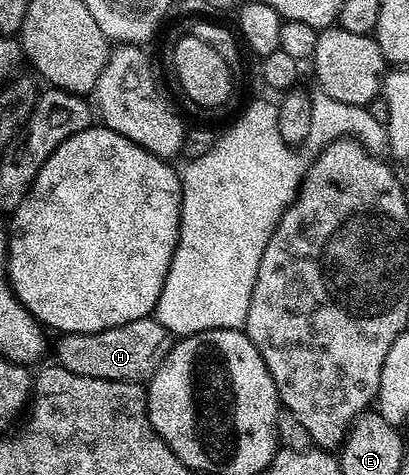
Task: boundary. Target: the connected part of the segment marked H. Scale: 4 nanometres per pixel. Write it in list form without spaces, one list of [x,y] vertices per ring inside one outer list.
[[[148,317],[117,325],[113,329],[101,329],[97,333],[63,333],[54,340],[54,362],[77,373],[81,377],[93,377],[105,381],[143,383],[150,380],[173,346],[173,336],[158,319]]]

